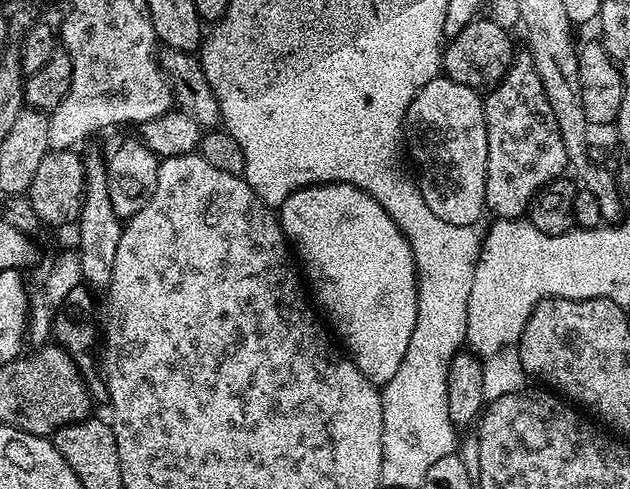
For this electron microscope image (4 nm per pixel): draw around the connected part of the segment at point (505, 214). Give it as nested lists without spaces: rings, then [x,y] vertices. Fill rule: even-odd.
[[[520,54],[513,60],[510,70],[502,78],[502,82],[496,85],[483,97],[484,102],[484,117],[486,118],[486,142],[488,143],[488,153],[486,154],[486,202],[485,209],[493,217],[501,220],[518,220],[521,219],[531,209],[532,202],[535,200],[542,188],[552,180],[559,180],[565,175],[566,169],[569,167],[568,159],[566,158],[566,146],[562,146],[562,134],[558,130],[558,118],[554,118],[554,110],[550,106],[550,98],[546,98],[546,90],[542,86],[542,78],[538,74],[538,70],[532,64],[531,55]]]

